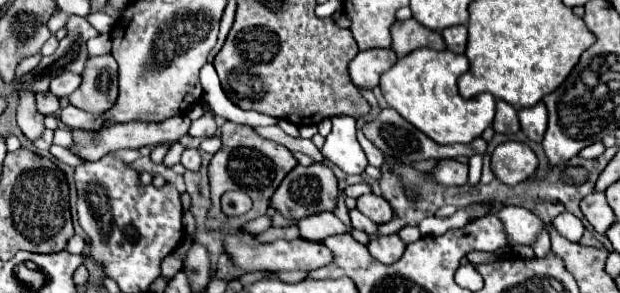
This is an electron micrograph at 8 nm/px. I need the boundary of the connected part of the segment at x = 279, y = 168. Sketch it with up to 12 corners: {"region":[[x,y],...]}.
{"region":[[225,121],[207,167],[209,229],[227,227],[219,197],[253,197],[253,219],[297,165],[287,147]]}

